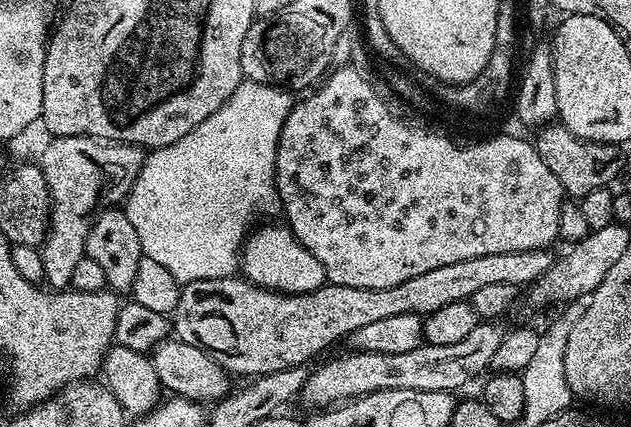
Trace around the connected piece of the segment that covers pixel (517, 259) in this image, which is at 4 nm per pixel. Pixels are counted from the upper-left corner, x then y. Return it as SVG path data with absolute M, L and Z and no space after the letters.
M537 248L464 258L464 262L452 262L449 266L439 266L437 270L427 270L417 278L408 278L408 282L400 282L400 286L387 288L357 288L327 282L311 292L283 294L271 292L269 288L259 288L257 284L251 284L238 274L197 280L181 285L182 293L172 313L172 332L177 339L188 342L188 346L196 346L208 353L231 377L267 376L280 370L309 365L309 360L320 355L329 344L334 344L337 340L345 341L352 330L360 330L360 326L368 326L371 322L388 318L392 314L416 314L425 318L431 312L440 310L440 306L452 306L452 302L461 300L470 301L476 290L495 282L529 286L549 270L552 263L550 254L545 248Z

